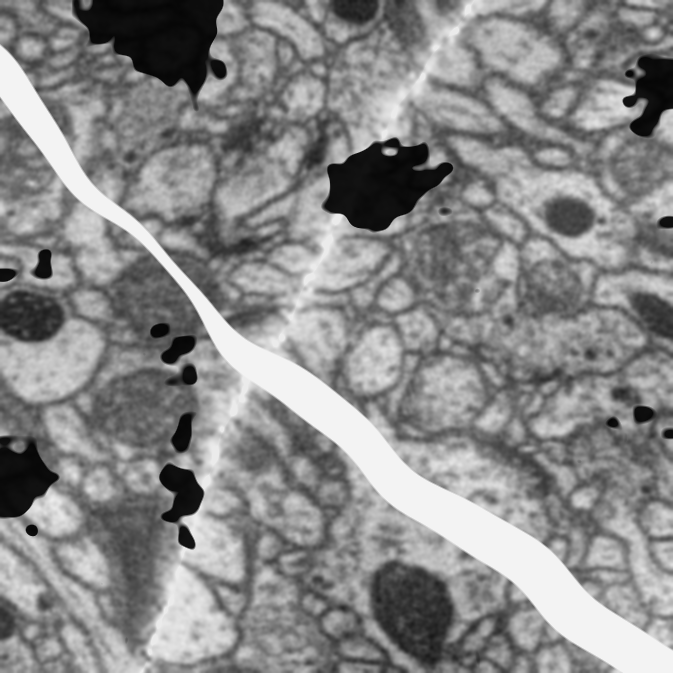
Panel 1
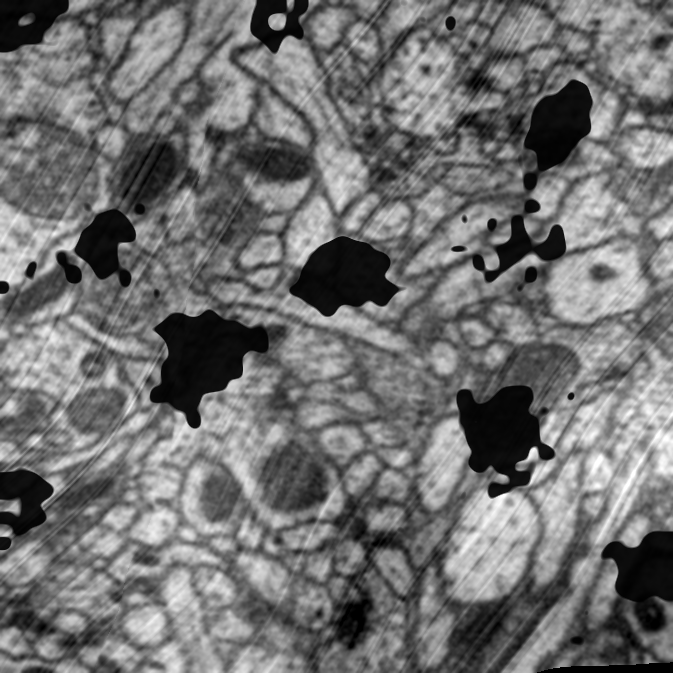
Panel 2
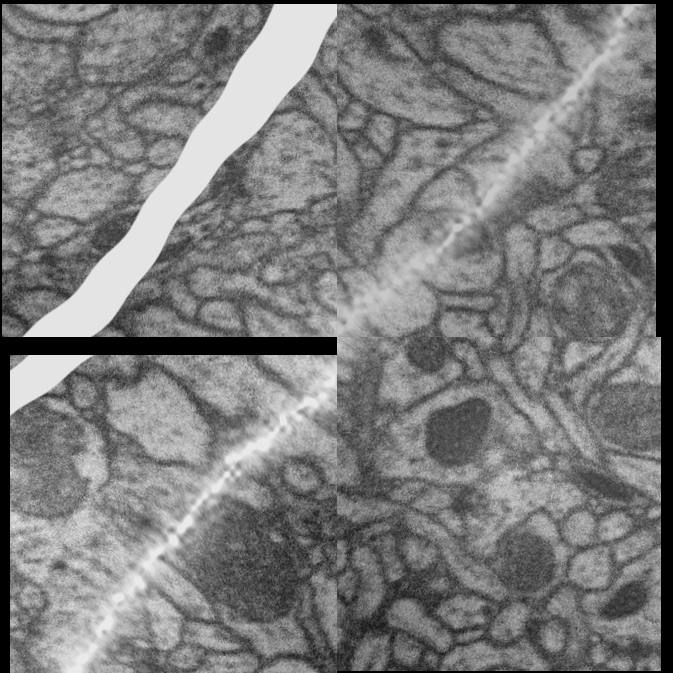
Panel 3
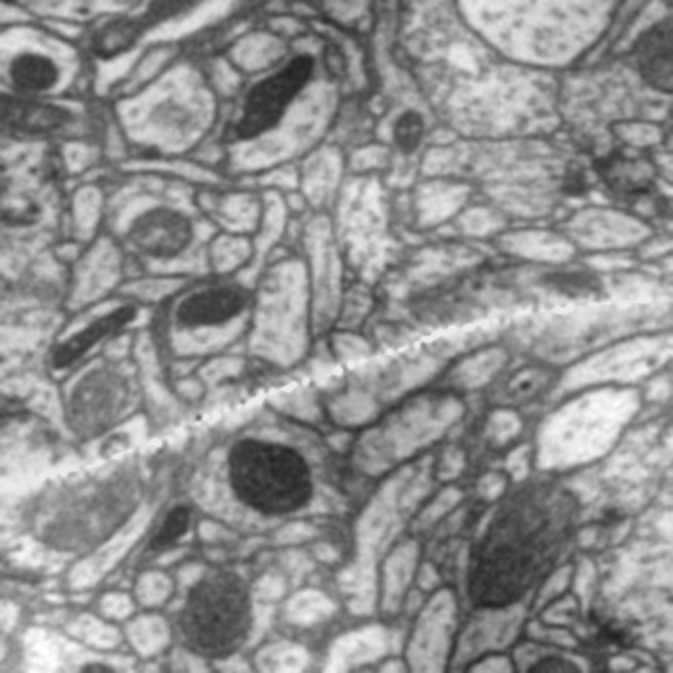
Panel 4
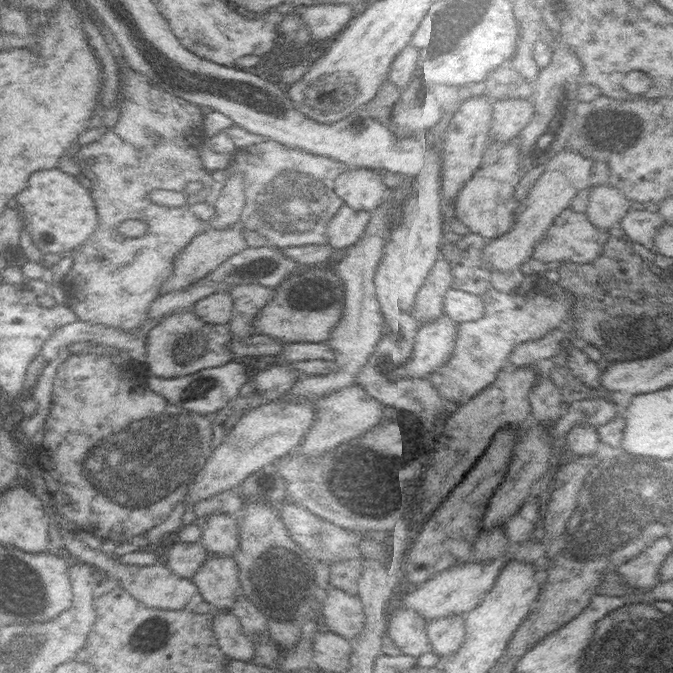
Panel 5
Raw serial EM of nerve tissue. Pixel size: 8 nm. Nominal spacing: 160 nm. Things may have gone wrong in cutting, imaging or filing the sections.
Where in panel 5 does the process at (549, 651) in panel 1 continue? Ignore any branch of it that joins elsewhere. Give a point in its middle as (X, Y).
(218, 579)

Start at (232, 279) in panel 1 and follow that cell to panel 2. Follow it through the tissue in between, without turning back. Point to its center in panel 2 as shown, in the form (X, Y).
(393, 219)

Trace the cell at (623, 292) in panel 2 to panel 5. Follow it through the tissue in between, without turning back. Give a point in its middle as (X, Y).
(661, 425)

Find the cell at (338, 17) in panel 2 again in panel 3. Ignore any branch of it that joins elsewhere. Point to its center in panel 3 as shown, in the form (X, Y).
(380, 131)

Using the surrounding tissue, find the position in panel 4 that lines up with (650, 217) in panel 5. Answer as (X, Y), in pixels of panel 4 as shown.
(551, 237)

